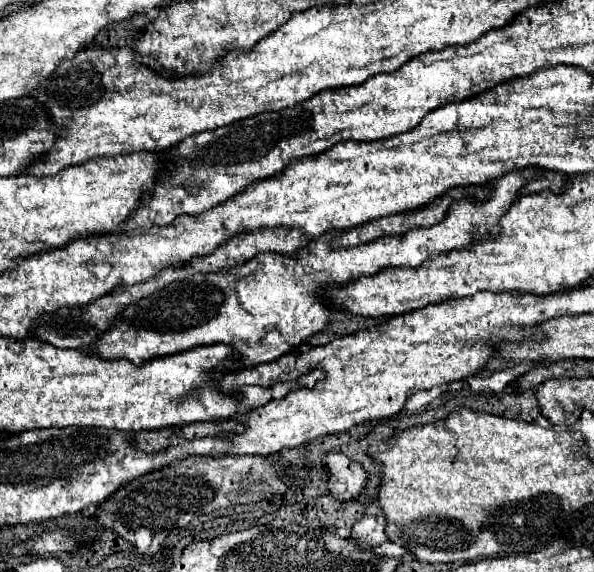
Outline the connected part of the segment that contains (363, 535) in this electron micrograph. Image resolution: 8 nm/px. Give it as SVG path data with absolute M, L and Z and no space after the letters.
M363 516L351 528L351 540L357 544L357 548L369 548L375 544L383 544L387 540L385 520L375 518L375 516Z

